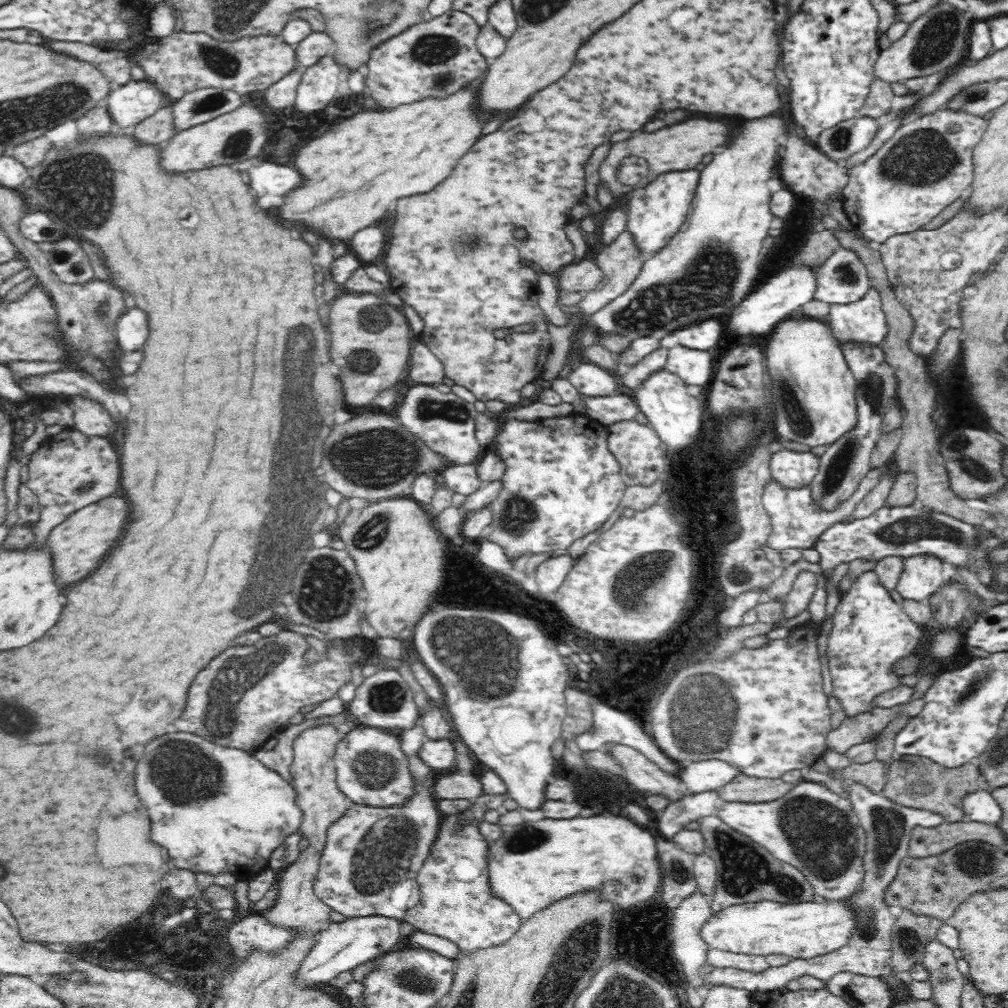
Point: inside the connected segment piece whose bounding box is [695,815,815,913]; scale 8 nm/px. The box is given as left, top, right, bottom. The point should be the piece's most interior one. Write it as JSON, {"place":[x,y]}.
{"place":[746,872]}

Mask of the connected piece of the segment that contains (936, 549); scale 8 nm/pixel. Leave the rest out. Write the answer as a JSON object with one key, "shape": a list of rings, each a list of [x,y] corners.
{"shape":[[[884,505],[874,514],[866,518],[852,519],[847,523],[836,523],[824,531],[813,546],[820,553],[818,564],[821,573],[817,576],[817,589],[812,595],[808,611],[811,621],[822,623],[826,618],[826,599],[828,598],[827,584],[828,576],[843,562],[849,563],[853,560],[867,560],[877,563],[886,557],[914,557],[919,554],[934,556],[943,562],[950,562],[954,566],[968,566],[978,564],[978,578],[982,584],[990,584],[992,566],[986,562],[986,552],[992,552],[986,542],[980,538],[976,540],[976,528],[957,518],[940,513],[930,512],[930,509],[922,508],[916,510],[914,506],[887,507]]]}

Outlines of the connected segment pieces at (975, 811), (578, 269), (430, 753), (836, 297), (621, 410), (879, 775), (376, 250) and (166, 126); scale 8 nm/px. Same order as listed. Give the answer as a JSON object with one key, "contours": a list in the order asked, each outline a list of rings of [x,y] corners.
{"contours":[[[[984,789],[968,792],[961,802],[963,812],[969,821],[995,825],[1002,817],[1002,810],[992,797],[991,792]]],[[[583,259],[579,263],[570,263],[557,272],[556,282],[560,292],[583,293],[594,290],[602,280],[602,270],[590,260]]],[[[455,738],[439,741],[425,739],[419,749],[418,757],[435,772],[440,770],[446,770],[446,773],[451,772],[455,766],[457,743]]],[[[840,247],[825,260],[816,270],[816,290],[814,300],[826,302],[829,306],[835,304],[848,304],[860,301],[868,293],[870,280],[868,280],[867,267],[858,259],[853,251]]],[[[578,392],[578,396],[586,416],[606,427],[623,420],[632,420],[640,411],[634,398],[628,395],[586,397]]],[[[874,759],[867,763],[852,763],[842,774],[838,774],[838,779],[852,780],[864,784],[871,792],[882,794],[888,782],[888,773],[891,766],[889,762]]],[[[374,225],[363,228],[361,231],[353,234],[350,242],[352,242],[352,250],[356,257],[362,262],[363,266],[376,264],[376,260],[380,258],[380,254],[384,252],[384,246],[387,245],[386,232],[382,226]]],[[[172,107],[159,108],[152,116],[139,122],[134,128],[134,134],[144,145],[164,145],[175,135]]]]}

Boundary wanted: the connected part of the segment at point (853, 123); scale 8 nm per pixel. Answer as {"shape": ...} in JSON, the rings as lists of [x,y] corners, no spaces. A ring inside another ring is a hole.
{"shape":[[[860,116],[826,129],[817,140],[817,148],[832,158],[851,157],[864,150],[876,136],[877,118]]]}

